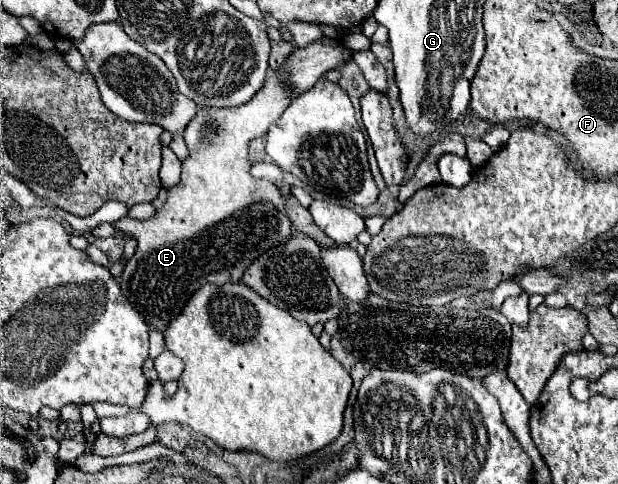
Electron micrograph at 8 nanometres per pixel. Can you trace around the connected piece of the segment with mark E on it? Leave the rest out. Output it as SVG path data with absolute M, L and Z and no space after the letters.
M271 71L265 79L265 85L263 89L249 101L245 103L243 107L233 107L233 109L199 109L199 113L195 115L195 119L187 125L187 129L183 131L183 139L189 147L189 157L183 161L183 171L181 171L181 181L179 185L171 187L169 193L167 193L167 203L161 211L157 211L157 215L149 221L137 221L137 219L123 219L123 223L115 223L117 229L121 231L127 231L131 233L137 241L139 241L139 247L135 251L135 255L127 261L127 267L125 267L125 273L121 275L121 289L125 293L125 297L129 299L129 303L135 307L135 311L139 311L139 315L143 315L145 323L159 329L159 331L165 331L167 329L167 323L171 323L171 319L175 319L175 315L179 315L179 311L183 311L187 299L199 289L203 287L205 283L215 283L219 287L223 287L223 283L237 283L243 275L243 271L251 265L253 259L257 259L261 255L261 251L273 247L275 243L283 243L291 237L291 221L287 219L285 215L285 201L279 193L279 189L267 181L267 179L255 179L251 177L249 169L251 169L251 163L249 163L249 157L247 157L247 147L249 147L249 141L255 139L255 137L263 137L267 133L267 129L279 119L279 115L285 111L285 107L289 105L289 87L285 85L285 81L279 77L279 73Z

